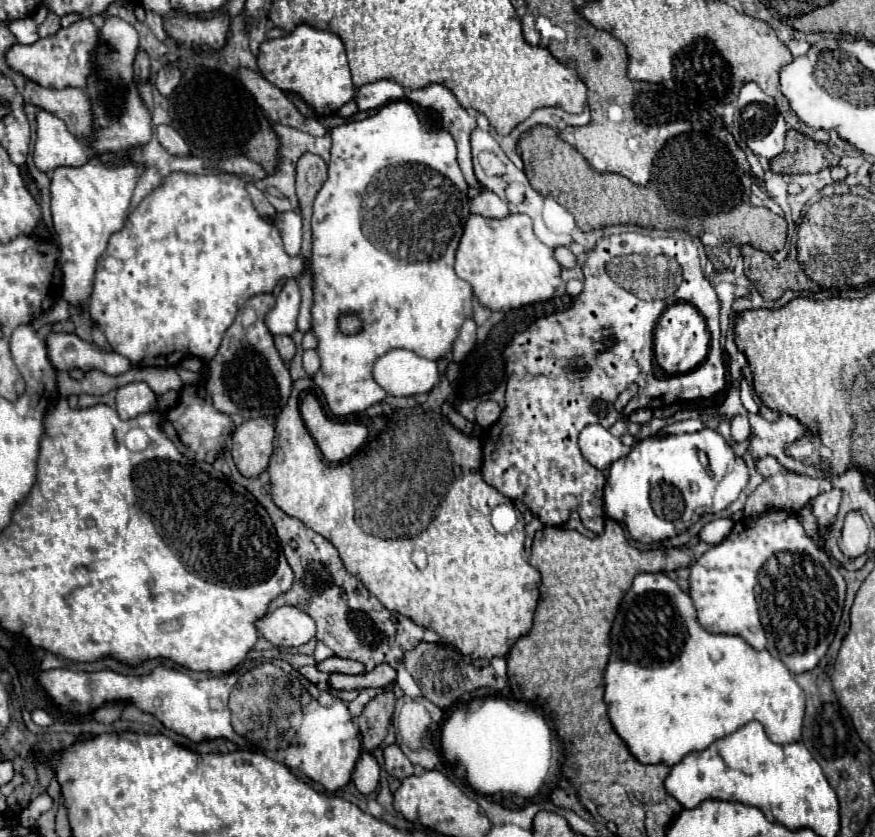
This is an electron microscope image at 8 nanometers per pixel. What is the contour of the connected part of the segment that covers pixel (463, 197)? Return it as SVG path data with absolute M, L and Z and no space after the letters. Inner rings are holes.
M392 101L378 109L376 115L366 117L362 121L350 121L338 127L330 129L332 137L332 159L328 163L328 179L322 185L322 189L316 195L314 201L314 213L312 213L312 265L310 265L310 275L312 275L312 287L314 287L314 305L312 305L312 331L318 337L318 355L322 361L320 371L312 377L314 383L322 389L326 395L328 407L334 415L350 415L350 413L362 413L376 401L384 401L386 393L376 391L376 381L372 377L372 367L378 357L388 353L390 349L402 347L410 349L420 357L428 357L430 361L438 361L452 349L452 341L458 335L460 325L464 319L472 317L472 287L460 279L454 273L454 255L464 231L466 217L470 215L468 209L468 185L464 181L464 175L458 167L456 161L456 143L448 131L426 131L414 111L414 107L408 101ZM340 315L358 315L362 321L362 327L354 335L346 335L338 329L338 317Z

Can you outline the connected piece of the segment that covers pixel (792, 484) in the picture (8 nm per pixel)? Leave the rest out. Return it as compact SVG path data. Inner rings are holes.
M762 457L756 461L756 471L764 475L764 481L748 496L744 515L746 517L758 517L764 515L770 507L778 507L780 511L800 511L808 501L812 501L818 493L830 491L832 483L828 479L812 479L796 473L788 473L774 457Z

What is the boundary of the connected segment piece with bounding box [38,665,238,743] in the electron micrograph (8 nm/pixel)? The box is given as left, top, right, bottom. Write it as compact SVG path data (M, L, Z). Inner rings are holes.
M158 665L148 675L124 675L110 669L98 673L50 669L50 671L42 671L38 681L52 697L52 701L60 707L74 705L80 711L94 711L102 703L130 703L140 711L154 715L158 721L162 721L166 729L184 735L196 743L202 739L216 739L216 737L226 737L238 743L238 735L232 729L230 711L228 711L228 695L236 685L234 673L194 681L186 673L166 665ZM86 679L90 679L90 685L86 685Z

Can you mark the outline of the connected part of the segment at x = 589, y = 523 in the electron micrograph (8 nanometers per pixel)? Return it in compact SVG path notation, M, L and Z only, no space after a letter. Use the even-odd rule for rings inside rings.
M620 233L620 235L608 235L598 241L594 251L588 255L582 271L586 273L584 279L584 291L574 299L572 307L560 313L552 313L544 319L538 319L532 327L528 327L522 333L516 333L510 341L510 347L504 349L506 359L506 371L508 371L508 389L506 389L506 407L502 409L500 419L496 421L494 429L490 431L490 439L484 447L484 463L482 463L482 477L488 485L498 489L508 499L522 501L534 517L538 517L546 527L562 527L572 511L580 511L580 519L586 529L594 533L602 533L606 515L604 509L604 483L606 477L602 471L592 467L582 453L578 451L578 433L588 423L600 423L604 427L612 427L620 419L628 419L628 415L636 409L660 409L666 405L672 405L674 401L694 401L700 397L710 397L724 389L724 363L722 363L722 349L720 349L720 301L716 297L714 287L704 277L700 269L700 257L698 249L690 239L682 237L658 237L658 235L642 235L642 233ZM622 255L666 255L672 257L680 269L682 269L682 281L672 291L668 285L668 295L662 297L656 289L656 297L642 301L630 291L622 289L618 283L610 279L606 273L606 263L614 257ZM686 301L698 307L698 311L704 315L708 323L708 331L712 335L710 351L704 363L700 363L696 369L682 373L680 377L654 377L654 343L652 343L652 331L662 315L662 311L670 303ZM606 335L614 335L614 347L606 347ZM638 383L640 391L638 395L624 407L624 411L614 409L616 397L630 385Z

